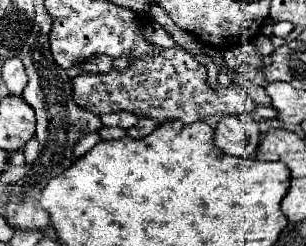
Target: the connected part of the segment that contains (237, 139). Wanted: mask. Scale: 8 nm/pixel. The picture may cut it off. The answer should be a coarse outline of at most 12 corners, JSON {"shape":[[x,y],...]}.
{"shape":[[251,114],[223,116],[215,146],[227,154],[253,158],[259,126]]}

